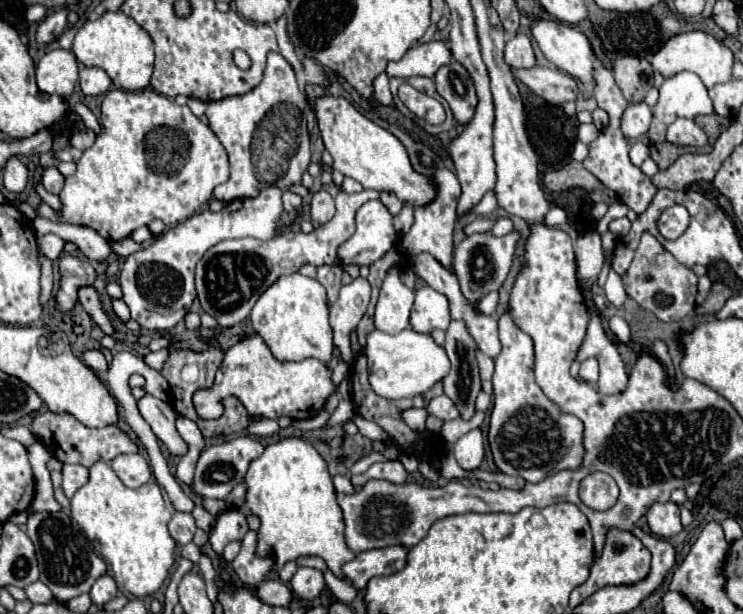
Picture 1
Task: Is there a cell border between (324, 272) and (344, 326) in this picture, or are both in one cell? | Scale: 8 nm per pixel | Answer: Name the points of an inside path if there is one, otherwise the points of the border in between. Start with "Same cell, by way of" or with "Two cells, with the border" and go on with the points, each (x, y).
Two cells, with the border (330, 303), (333, 303), (335, 300), (337, 300), (339, 290), (342, 288), (342, 286)

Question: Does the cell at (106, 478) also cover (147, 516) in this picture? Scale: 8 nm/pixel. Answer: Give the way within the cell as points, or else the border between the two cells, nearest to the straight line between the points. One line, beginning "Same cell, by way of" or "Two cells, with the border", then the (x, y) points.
Same cell, by way of (127, 502)

